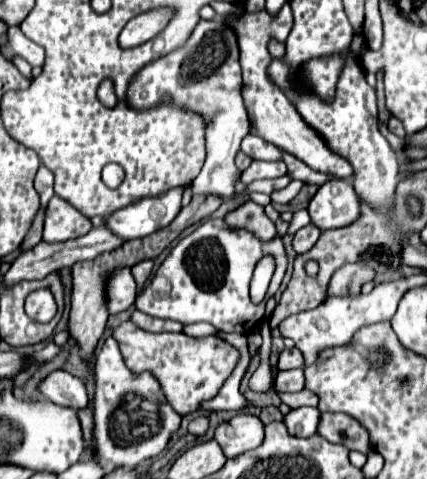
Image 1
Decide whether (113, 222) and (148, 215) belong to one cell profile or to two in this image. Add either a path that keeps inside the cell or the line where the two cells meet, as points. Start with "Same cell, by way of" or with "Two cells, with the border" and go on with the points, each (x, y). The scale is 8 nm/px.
Same cell, by way of (123, 226)

